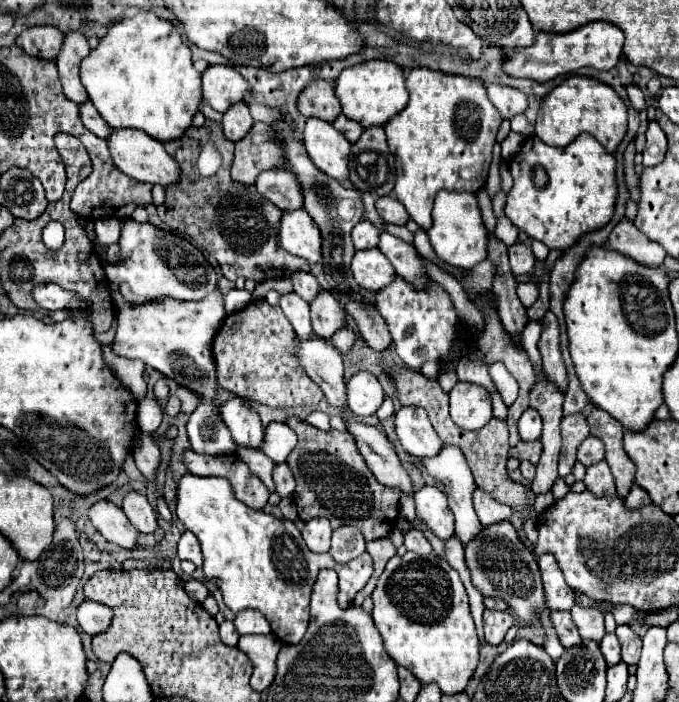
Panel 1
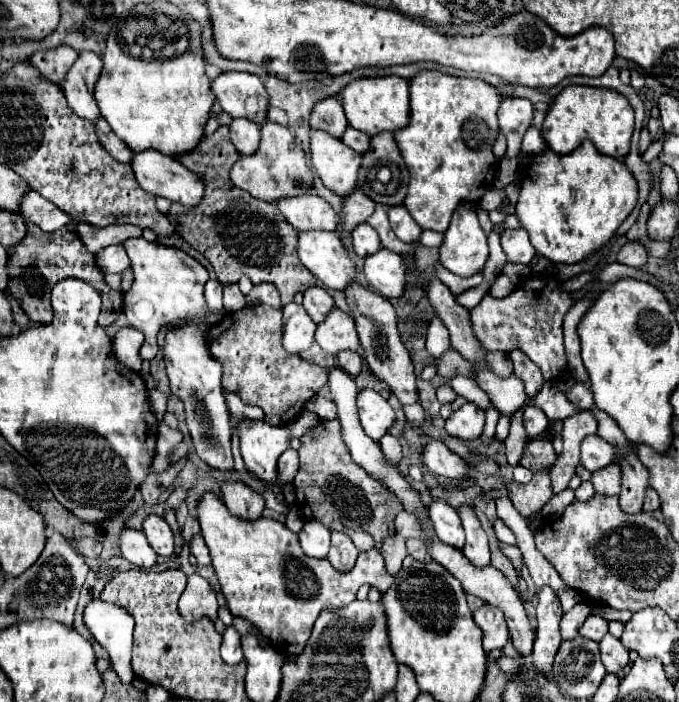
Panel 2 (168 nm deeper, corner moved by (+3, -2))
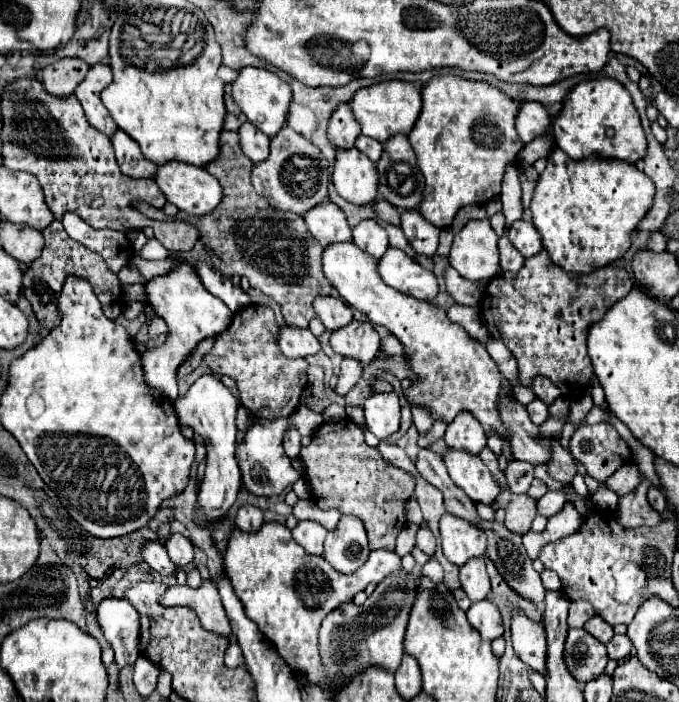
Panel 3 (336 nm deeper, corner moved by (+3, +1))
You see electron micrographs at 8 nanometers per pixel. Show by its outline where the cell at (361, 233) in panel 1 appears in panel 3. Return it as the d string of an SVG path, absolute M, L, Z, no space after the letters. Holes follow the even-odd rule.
M366 219L354 227L354 245L380 259L388 249L388 235L378 221Z

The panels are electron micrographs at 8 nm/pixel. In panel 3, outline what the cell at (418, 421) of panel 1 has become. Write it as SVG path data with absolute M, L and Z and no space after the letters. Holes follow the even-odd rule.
M446 451L444 455L444 463L448 467L448 473L452 477L452 481L476 503L484 503L484 505L492 505L500 493L500 485L496 481L496 477L490 473L490 469L482 463L482 459L478 455L466 455L466 451Z

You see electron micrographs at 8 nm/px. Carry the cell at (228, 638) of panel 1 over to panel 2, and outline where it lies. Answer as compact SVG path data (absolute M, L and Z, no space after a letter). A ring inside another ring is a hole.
M226 626L224 634L222 634L222 648L220 648L222 660L226 664L236 664L242 660L242 648L240 648L240 634L232 628Z

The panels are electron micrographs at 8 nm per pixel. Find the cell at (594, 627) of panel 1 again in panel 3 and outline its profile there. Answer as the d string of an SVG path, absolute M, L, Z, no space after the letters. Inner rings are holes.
M594 615L590 621L586 621L584 629L594 635L600 643L608 643L612 637L614 637L614 631L610 625L606 625L602 619L598 619L598 615Z

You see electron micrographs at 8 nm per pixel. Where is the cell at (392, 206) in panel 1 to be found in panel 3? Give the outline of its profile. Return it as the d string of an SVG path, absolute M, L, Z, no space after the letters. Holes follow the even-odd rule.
M416 209L402 211L402 231L416 253L424 253L428 257L436 253L440 229L434 227L430 221L426 221L420 215L420 211Z

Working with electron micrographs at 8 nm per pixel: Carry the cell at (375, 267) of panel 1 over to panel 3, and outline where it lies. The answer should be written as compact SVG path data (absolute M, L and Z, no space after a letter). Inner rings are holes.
M388 249L386 255L380 259L378 267L384 283L410 295L414 299L428 299L432 301L438 295L438 279L432 271L418 265L400 249Z

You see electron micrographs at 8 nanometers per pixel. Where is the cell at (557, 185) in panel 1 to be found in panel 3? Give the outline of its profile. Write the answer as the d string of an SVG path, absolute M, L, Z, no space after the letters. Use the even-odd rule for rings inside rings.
M554 149L536 183L530 205L532 221L556 265L572 273L590 273L618 261L630 249L630 235L650 211L654 193L654 181L636 165L598 157L576 161Z

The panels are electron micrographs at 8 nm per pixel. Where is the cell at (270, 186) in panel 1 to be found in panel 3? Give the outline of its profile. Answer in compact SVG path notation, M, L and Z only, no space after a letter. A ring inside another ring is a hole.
M328 199L326 203L320 203L318 207L310 209L310 213L306 213L304 219L310 233L322 243L322 247L328 247L332 243L352 241L352 229L346 221L344 211Z

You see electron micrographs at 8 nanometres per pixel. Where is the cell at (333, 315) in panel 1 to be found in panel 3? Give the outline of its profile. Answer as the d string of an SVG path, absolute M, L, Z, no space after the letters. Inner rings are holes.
M352 321L330 335L330 345L344 357L370 363L380 353L380 335L374 331L372 323Z

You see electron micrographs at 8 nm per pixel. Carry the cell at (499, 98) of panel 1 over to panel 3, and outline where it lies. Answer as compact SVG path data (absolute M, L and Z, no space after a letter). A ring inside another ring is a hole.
M534 101L522 103L520 113L516 117L516 129L524 143L530 143L532 139L540 137L548 127L550 127L550 113L544 105Z

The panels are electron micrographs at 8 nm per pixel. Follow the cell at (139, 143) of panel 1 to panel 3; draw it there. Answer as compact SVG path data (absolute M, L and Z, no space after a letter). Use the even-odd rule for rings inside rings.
M180 161L160 165L154 179L166 199L192 215L208 215L222 201L222 187L214 175L202 167Z

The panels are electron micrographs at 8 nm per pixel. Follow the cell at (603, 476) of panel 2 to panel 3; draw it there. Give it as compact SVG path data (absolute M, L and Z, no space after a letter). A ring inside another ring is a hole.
M626 463L626 467L620 467L620 471L610 477L610 483L606 483L606 487L620 497L632 493L638 485L640 485L640 471L634 463Z

